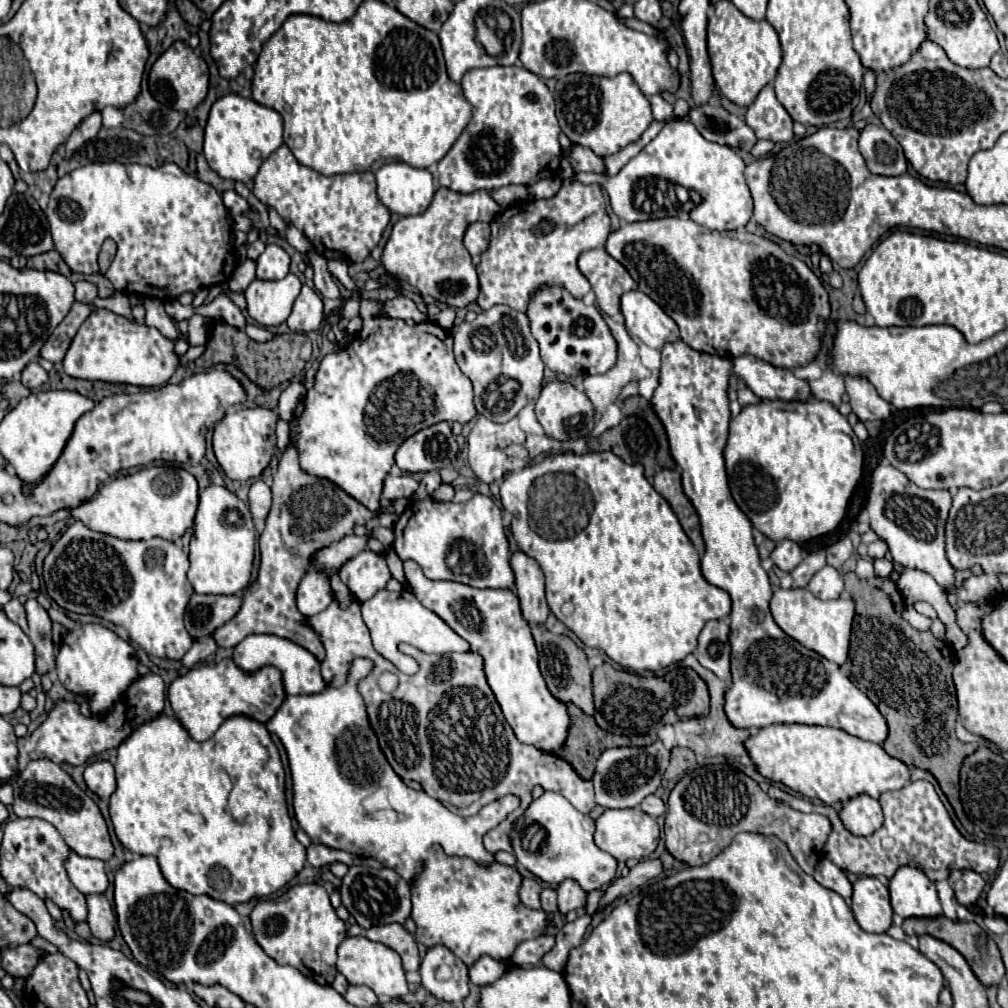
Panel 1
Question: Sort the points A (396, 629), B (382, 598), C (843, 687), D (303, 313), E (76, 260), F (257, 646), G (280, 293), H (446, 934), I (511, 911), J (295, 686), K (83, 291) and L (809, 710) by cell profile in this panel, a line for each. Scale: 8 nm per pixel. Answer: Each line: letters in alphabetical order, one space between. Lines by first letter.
A B
C L
D
E
F J
G
H I
K

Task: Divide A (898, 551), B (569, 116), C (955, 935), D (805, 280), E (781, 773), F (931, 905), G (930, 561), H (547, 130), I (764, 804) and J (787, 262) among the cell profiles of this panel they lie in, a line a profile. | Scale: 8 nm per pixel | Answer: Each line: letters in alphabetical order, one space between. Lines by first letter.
A G
B
C
D J
E
F
H
I

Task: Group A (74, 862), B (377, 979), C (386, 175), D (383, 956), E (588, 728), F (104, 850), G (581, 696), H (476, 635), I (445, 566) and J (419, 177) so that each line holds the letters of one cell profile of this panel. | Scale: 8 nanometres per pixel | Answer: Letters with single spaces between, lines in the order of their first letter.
A
B D
C J
E
F
G
H
I

